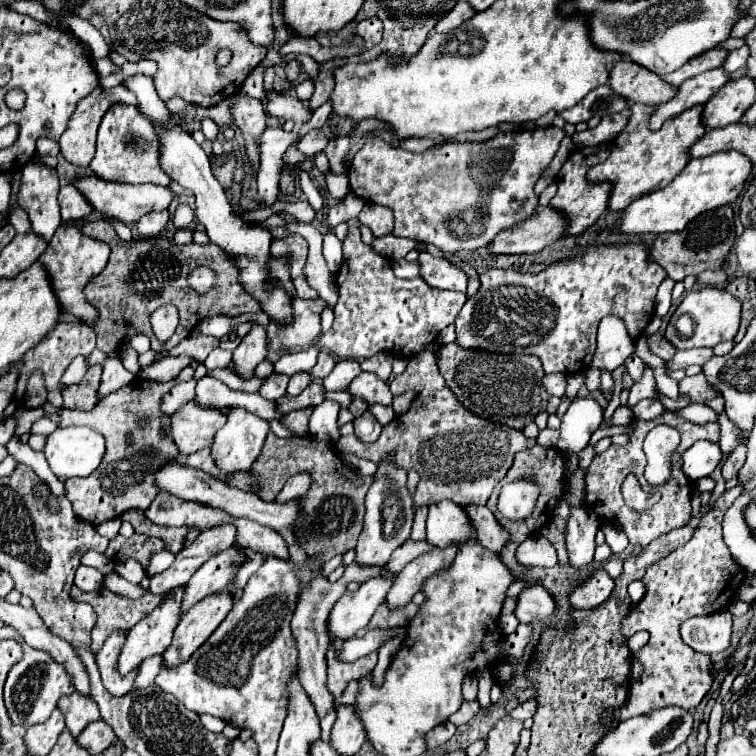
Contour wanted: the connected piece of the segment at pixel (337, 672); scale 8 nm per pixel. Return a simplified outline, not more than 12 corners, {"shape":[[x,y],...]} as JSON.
{"shape":[[341,638],[327,648],[327,688],[339,698],[349,680],[371,674],[377,652],[345,662]]}

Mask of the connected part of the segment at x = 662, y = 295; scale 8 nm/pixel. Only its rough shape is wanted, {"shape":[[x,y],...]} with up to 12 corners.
{"shape":[[665,278],[659,286],[655,314],[663,318],[671,308],[671,290],[675,282]]}

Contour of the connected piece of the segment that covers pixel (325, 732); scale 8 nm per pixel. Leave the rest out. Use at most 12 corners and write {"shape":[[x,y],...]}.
{"shape":[[335,710],[321,720],[321,740],[331,742]]}

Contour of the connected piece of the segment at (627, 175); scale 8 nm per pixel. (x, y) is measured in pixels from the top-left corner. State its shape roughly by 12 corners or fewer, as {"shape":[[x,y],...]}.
{"shape":[[631,104],[611,156],[589,170],[615,184],[611,210],[665,188],[707,132],[701,104],[649,128]]}

